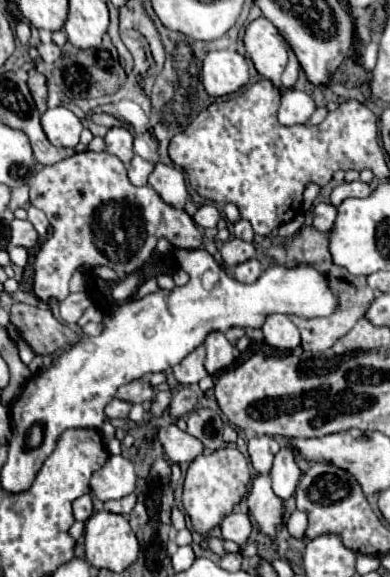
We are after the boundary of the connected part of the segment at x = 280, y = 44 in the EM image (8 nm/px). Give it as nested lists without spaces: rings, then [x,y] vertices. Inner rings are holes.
[[[254,19],[244,33],[244,47],[258,73],[276,87],[292,87],[298,79],[298,59],[278,29],[266,19]]]

